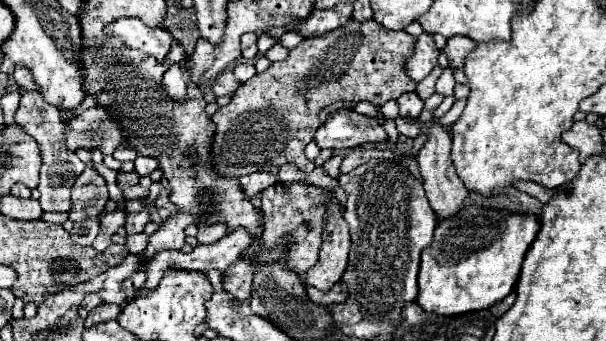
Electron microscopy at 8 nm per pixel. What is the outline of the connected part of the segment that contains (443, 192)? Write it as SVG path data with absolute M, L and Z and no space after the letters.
M438 120L432 122L430 132L428 132L428 140L424 142L420 152L416 154L416 160L420 164L420 176L424 180L424 190L426 190L428 202L430 202L432 210L436 212L438 220L446 220L448 216L456 216L462 210L464 200L468 198L468 190L464 192L464 184L454 172L454 164L450 158L450 132Z

